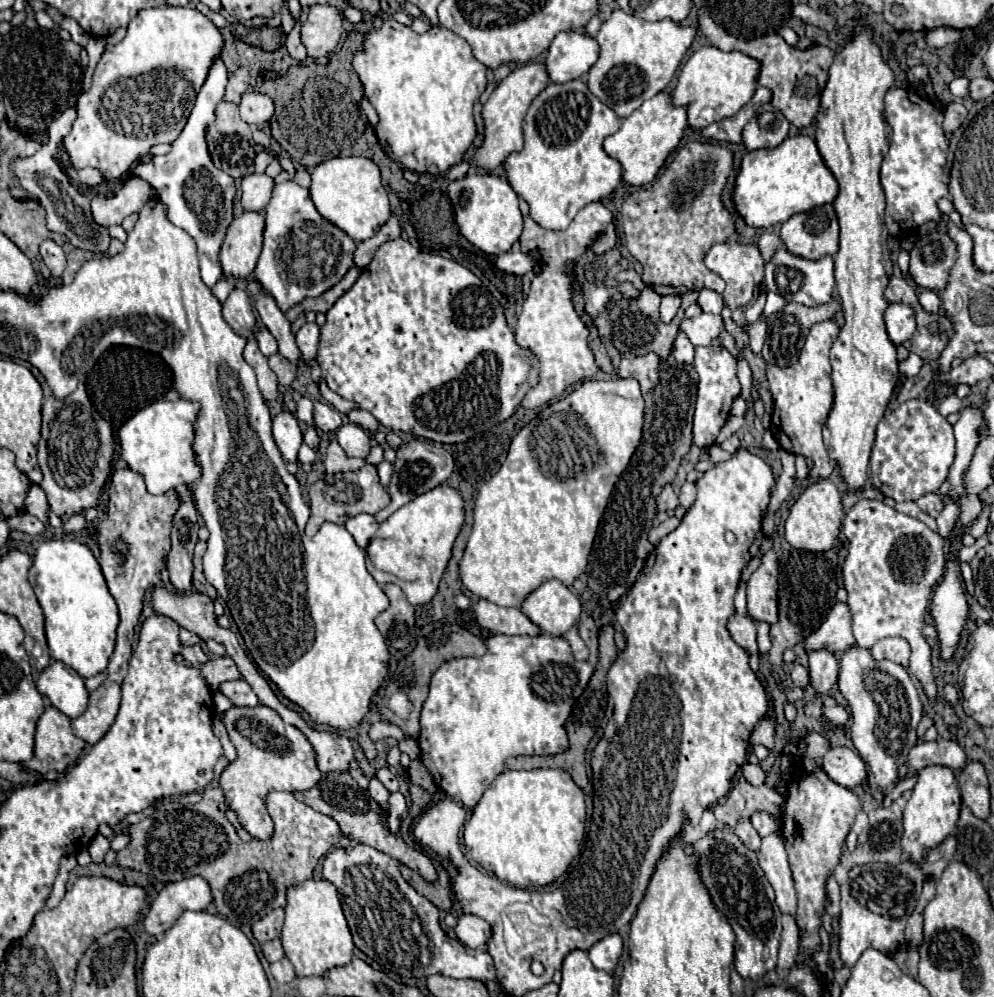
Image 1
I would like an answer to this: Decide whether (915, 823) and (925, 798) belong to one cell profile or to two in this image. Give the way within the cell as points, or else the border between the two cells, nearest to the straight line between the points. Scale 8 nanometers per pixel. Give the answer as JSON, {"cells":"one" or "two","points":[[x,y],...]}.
{"cells":"one","points":[[920,821]]}

